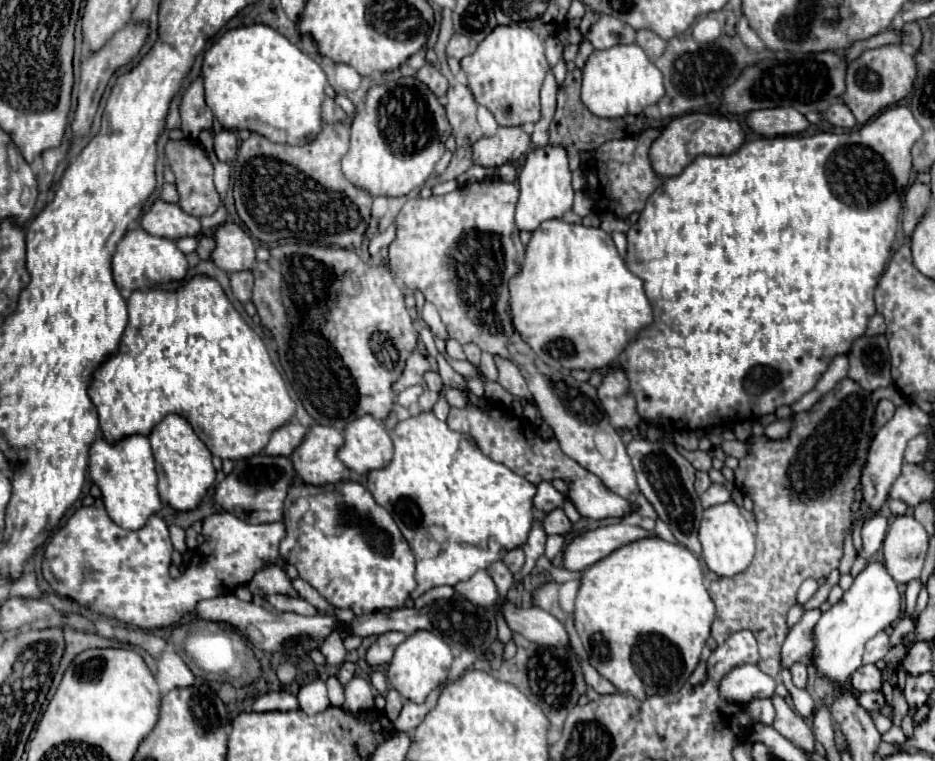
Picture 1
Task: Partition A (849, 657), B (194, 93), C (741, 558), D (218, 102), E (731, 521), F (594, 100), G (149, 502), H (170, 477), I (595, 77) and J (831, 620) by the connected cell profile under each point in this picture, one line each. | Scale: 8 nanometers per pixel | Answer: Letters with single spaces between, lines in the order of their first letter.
A J
B
C E
D
F I
G
H

